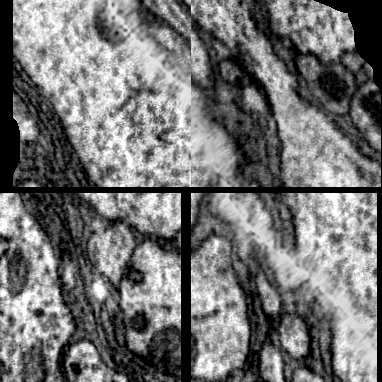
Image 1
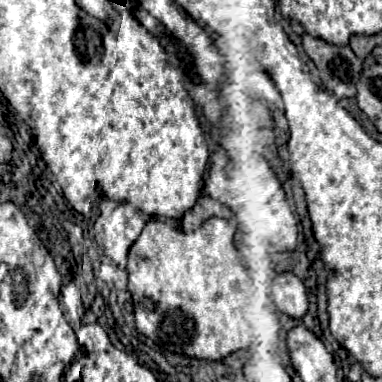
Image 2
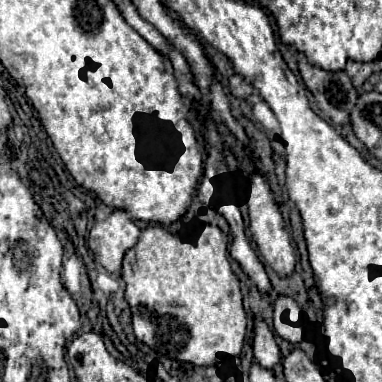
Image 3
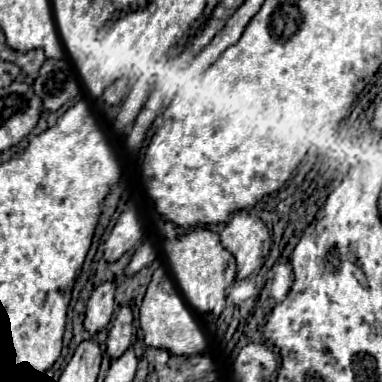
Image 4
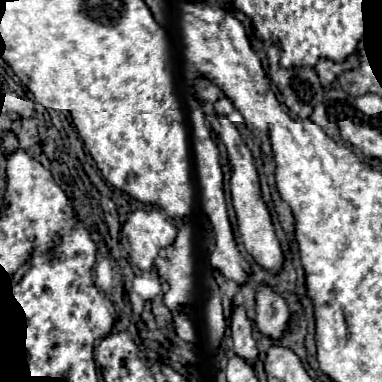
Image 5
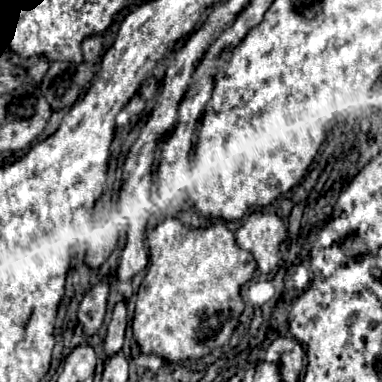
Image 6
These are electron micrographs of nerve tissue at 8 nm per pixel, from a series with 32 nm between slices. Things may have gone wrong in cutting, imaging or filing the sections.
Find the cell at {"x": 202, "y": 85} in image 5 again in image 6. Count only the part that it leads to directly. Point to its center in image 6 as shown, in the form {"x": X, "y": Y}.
{"x": 149, "y": 87}

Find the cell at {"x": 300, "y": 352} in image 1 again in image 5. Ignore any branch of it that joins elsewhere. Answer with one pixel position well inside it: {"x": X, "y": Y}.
{"x": 272, "y": 312}

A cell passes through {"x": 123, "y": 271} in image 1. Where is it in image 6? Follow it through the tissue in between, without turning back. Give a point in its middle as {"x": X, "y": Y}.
{"x": 263, "y": 235}

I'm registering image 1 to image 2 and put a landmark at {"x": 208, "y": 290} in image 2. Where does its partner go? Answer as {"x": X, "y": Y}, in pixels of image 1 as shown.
{"x": 206, "y": 308}

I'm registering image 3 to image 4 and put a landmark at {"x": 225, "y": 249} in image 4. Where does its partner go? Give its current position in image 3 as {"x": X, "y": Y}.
{"x": 133, "y": 246}

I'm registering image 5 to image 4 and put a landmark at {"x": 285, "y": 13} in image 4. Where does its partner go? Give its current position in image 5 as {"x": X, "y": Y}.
{"x": 106, "y": 0}

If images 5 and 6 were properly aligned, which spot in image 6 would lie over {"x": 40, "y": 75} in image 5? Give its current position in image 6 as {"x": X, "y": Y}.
{"x": 355, "y": 75}

